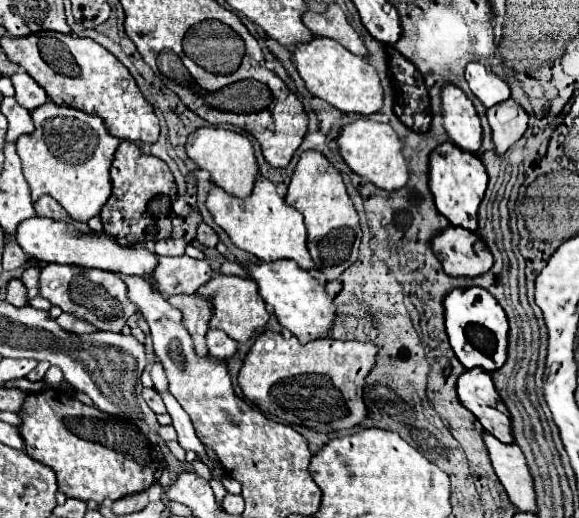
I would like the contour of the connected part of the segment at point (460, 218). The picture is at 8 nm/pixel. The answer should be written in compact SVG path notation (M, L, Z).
M441 143L437 149L429 155L429 191L433 195L433 201L441 215L445 215L451 225L465 227L469 231L477 229L477 207L483 199L483 193L487 189L487 173L483 163L477 155L469 151L461 151L455 143Z

